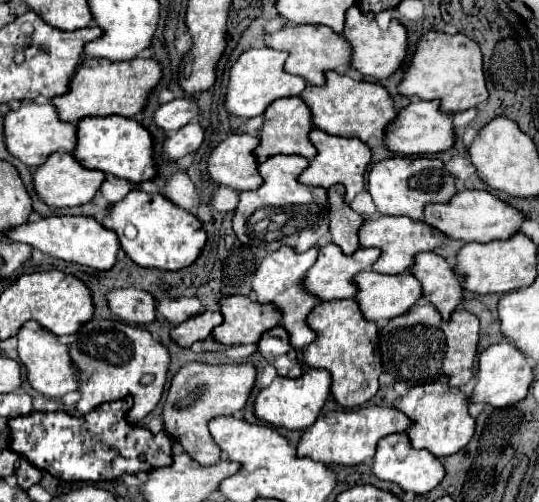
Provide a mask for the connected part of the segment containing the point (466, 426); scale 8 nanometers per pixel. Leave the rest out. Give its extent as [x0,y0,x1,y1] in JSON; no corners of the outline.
[393,377,475,457]

